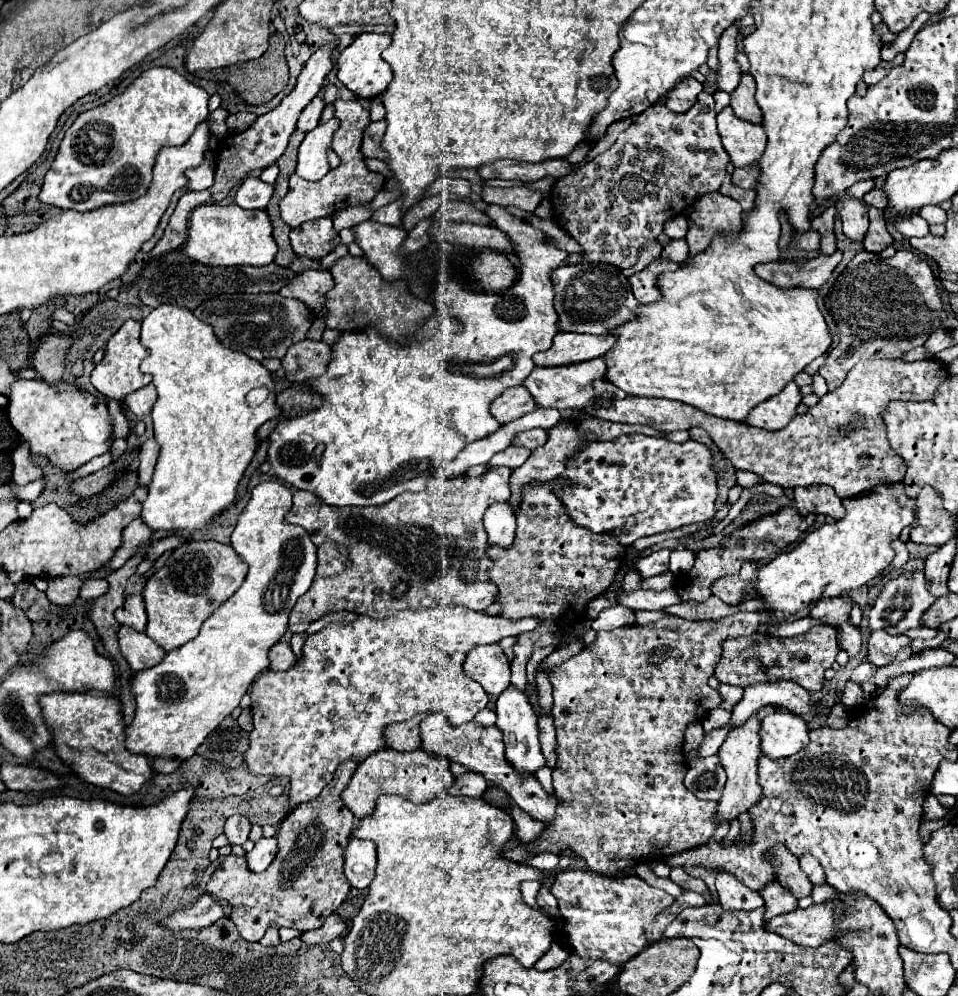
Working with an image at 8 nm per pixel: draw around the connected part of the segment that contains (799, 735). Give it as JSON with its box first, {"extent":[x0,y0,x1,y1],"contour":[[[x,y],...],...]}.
{"extent":[760,713,808,759],"contour":[[[770,713],[760,721],[760,749],[772,759],[790,757],[808,745],[806,721],[792,713]]]}

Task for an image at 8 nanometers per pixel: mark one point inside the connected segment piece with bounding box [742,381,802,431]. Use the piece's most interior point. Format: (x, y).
(774, 413)

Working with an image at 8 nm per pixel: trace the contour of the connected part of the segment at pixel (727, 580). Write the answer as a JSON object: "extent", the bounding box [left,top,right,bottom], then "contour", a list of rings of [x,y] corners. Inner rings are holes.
{"extent":[712,575,748,605],"contour":[[[726,575],[712,583],[712,595],[722,599],[726,605],[738,605],[744,597],[748,581],[742,581],[738,575]]]}

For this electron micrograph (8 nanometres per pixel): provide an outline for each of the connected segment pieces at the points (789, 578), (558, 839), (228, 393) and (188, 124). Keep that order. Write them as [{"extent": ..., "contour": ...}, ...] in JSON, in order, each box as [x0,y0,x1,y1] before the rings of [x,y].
[{"extent":[754,483,914,623],"contour":[[[902,483],[880,485],[842,503],[846,515],[840,521],[822,525],[790,553],[780,553],[774,561],[760,567],[754,589],[774,623],[808,617],[818,599],[840,597],[878,577],[892,563],[892,541],[914,521],[910,497],[904,493]]]},{"extent":[528,613,760,877],"contour":[[[734,613],[734,615],[722,617],[718,621],[688,621],[682,617],[668,615],[656,623],[650,623],[650,625],[626,625],[626,627],[618,627],[614,631],[598,631],[596,639],[590,645],[586,645],[578,655],[574,655],[568,661],[550,669],[548,679],[552,683],[552,695],[554,695],[552,717],[554,717],[554,727],[556,727],[556,737],[558,737],[558,763],[556,763],[556,769],[552,771],[552,779],[554,779],[554,795],[560,799],[560,805],[556,807],[554,821],[544,829],[542,837],[528,843],[528,851],[532,855],[538,855],[538,853],[558,855],[560,851],[570,849],[572,853],[576,853],[578,857],[582,857],[586,861],[590,871],[616,877],[616,875],[626,875],[624,871],[636,867],[638,863],[654,863],[654,861],[660,861],[668,855],[690,851],[698,845],[704,845],[712,837],[712,833],[716,831],[716,825],[712,821],[712,815],[716,811],[716,801],[704,803],[704,801],[696,799],[684,787],[684,771],[686,771],[686,759],[684,759],[684,751],[682,751],[684,731],[686,731],[688,723],[692,723],[696,719],[704,719],[704,715],[710,709],[714,709],[722,703],[720,693],[708,685],[708,677],[714,673],[714,667],[720,661],[724,639],[752,635],[756,631],[756,623],[760,623],[760,613]]]},{"extent":[140,305,280,531],"contour":[[[160,305],[156,309],[150,311],[150,315],[142,321],[142,345],[146,349],[150,349],[150,357],[142,361],[140,371],[142,373],[150,373],[152,375],[152,383],[158,391],[158,401],[152,409],[152,421],[154,421],[154,437],[160,443],[160,457],[154,469],[154,477],[152,477],[152,485],[148,489],[148,499],[142,505],[142,519],[148,527],[152,529],[178,529],[178,531],[202,531],[206,525],[212,523],[212,519],[222,513],[230,503],[234,503],[236,499],[236,487],[246,471],[246,467],[250,465],[254,453],[256,453],[256,429],[266,423],[268,419],[274,419],[280,415],[280,409],[276,405],[276,393],[274,393],[274,383],[272,383],[272,375],[266,367],[260,365],[260,361],[248,359],[248,355],[244,353],[236,353],[236,351],[228,351],[228,347],[224,347],[216,335],[212,335],[212,327],[208,327],[206,323],[202,323],[200,319],[194,317],[192,311],[176,307],[176,305]]]},{"extent":[38,67,210,211],"contour":[[[152,67],[144,71],[122,95],[116,95],[112,101],[82,113],[72,123],[62,139],[60,151],[50,171],[44,177],[44,185],[38,195],[40,201],[60,209],[94,211],[114,203],[128,203],[146,195],[158,151],[162,147],[180,147],[190,139],[194,129],[204,123],[210,113],[208,99],[210,95],[202,87],[192,85],[170,67]]]}]

